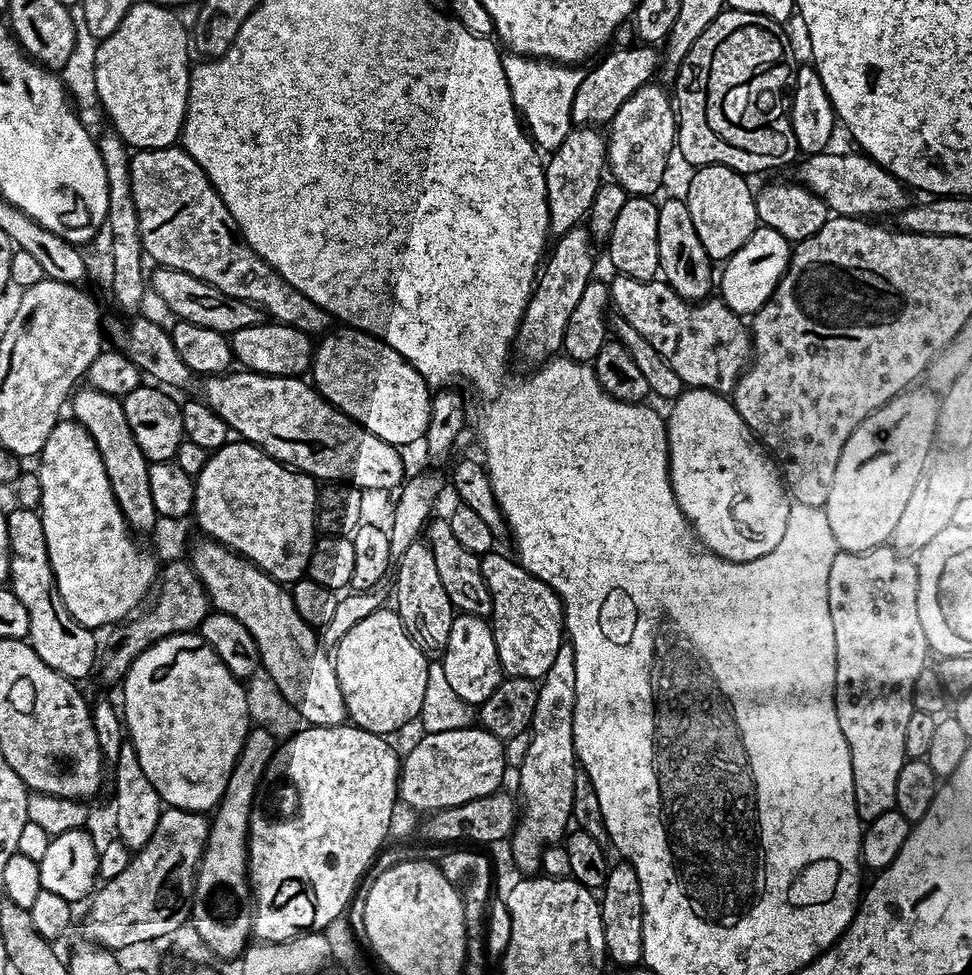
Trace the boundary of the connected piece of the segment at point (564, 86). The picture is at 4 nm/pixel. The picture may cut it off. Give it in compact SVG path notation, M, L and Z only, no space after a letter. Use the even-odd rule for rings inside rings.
M508 52L504 56L504 77L510 86L510 98L533 144L537 149L551 154L555 148L562 146L562 142L566 142L566 134L572 132L574 94L578 94L584 72L571 64L558 64L551 60L537 60L535 56Z

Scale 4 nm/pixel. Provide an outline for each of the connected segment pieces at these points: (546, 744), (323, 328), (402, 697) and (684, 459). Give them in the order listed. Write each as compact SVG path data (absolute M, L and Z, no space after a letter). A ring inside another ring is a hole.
M571 643L561 644L558 655L550 670L538 681L538 702L534 702L534 718L530 729L529 750L518 767L520 773L520 796L518 795L518 819L512 830L512 860L521 868L521 873L536 874L540 872L540 859L545 848L557 843L565 835L572 820L572 799L574 782L578 775L578 761L574 750L574 650Z
M183 146L171 148L142 148L131 153L129 162L130 190L132 191L134 208L137 210L138 230L141 246L147 259L162 268L182 270L186 274L194 274L194 278L202 278L202 282L210 282L222 294L230 294L230 298L242 298L257 308L268 312L273 321L285 324L299 332L305 332L313 338L323 337L333 327L334 318L318 302L310 302L302 290L294 290L278 270L274 270L244 240L238 230L230 210L226 210L226 202L214 190L208 175L190 158L188 149Z
M382 607L350 626L346 638L334 645L334 663L348 720L362 730L387 737L388 732L396 732L419 717L430 660L406 634L402 618L391 607Z
M688 388L681 392L671 408L672 413L667 413L666 416L668 425L668 477L672 483L676 504L688 519L688 523L692 525L697 541L707 551L726 558L730 562L750 562L754 558L762 558L762 554L770 554L770 550L774 550L774 546L778 546L782 534L788 532L788 509L790 507L790 497L785 489L784 481L780 478L780 469L776 467L775 460L757 443L756 436L748 429L746 422L742 422L742 418L736 413L736 408L727 395L711 392L705 388Z

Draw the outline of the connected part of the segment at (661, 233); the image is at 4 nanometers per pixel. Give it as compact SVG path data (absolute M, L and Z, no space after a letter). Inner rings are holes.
M687 199L660 200L658 204L658 262L659 275L683 300L703 300L714 288L714 264L706 254L706 246L694 231Z

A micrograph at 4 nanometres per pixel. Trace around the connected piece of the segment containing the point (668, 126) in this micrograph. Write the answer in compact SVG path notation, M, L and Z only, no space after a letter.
M659 83L644 84L637 92L630 94L626 102L622 102L622 110L614 114L611 124L606 128L606 168L611 179L619 183L628 196L651 197L656 194L652 192L659 190L660 183L664 180L664 171L668 168L668 159L671 158L672 152L674 156L674 149L677 147L677 127L678 113L673 97L669 89Z

